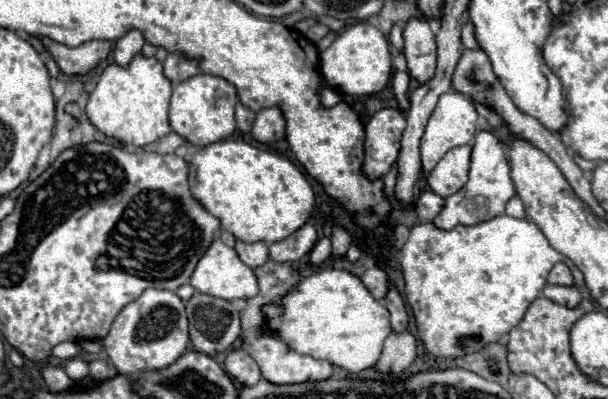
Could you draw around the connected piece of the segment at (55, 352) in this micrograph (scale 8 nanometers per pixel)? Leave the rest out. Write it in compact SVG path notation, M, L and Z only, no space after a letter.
M60 342L52 348L52 356L62 358L62 360L70 360L70 358L76 358L80 354L82 354L82 348L74 342Z

